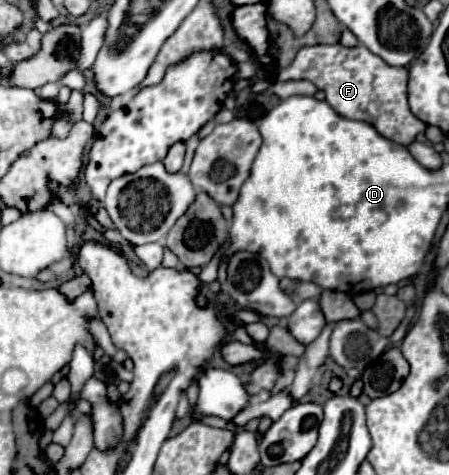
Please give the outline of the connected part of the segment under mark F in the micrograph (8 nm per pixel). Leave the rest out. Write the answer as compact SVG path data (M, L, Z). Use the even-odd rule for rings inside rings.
M340 42L338 44L332 44L332 46L324 46L324 44L318 44L318 46L304 46L294 62L286 68L280 68L276 72L276 82L284 82L284 80L298 80L298 78L304 78L304 80L310 80L316 88L324 90L326 94L326 102L344 118L352 118L352 120L364 120L368 124L372 124L384 138L388 140L394 140L394 142L400 142L400 144L410 144L414 138L420 142L425 142L426 137L424 130L426 130L426 124L420 122L408 102L406 102L406 84L408 84L408 68L404 66L388 66L380 56L372 54L366 46L358 44L354 48L346 48L342 46Z

